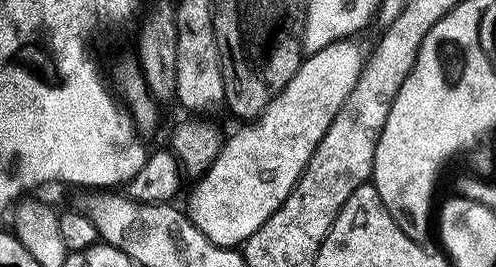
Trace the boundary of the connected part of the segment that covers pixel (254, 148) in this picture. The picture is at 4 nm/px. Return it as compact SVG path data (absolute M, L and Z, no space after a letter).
M356 39L341 40L338 44L327 46L327 50L322 52L314 52L301 65L299 74L295 74L295 78L291 80L287 86L287 90L283 90L283 94L279 98L275 98L275 102L271 102L271 106L267 106L267 110L258 117L257 120L246 123L241 129L234 134L233 137L224 141L221 153L217 156L217 161L211 166L211 170L200 180L192 185L193 193L189 196L189 208L187 207L187 215L192 220L193 225L202 232L207 239L215 246L220 248L240 249L253 235L268 222L274 214L283 206L283 202L287 202L289 195L295 190L295 186L300 182L301 176L307 170L307 166L311 162L311 158L315 154L315 150L319 146L319 142L323 142L323 138L327 134L327 130L331 130L331 122L335 122L335 118L339 114L339 110L343 110L343 106L347 102L347 98L351 94L351 90L355 90L355 82L359 82L361 72L365 69L367 59L366 49L361 49L357 45Z

